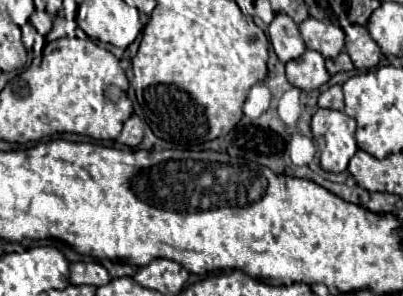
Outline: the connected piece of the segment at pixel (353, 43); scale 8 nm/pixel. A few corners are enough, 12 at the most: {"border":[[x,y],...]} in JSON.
{"border":[[340,25],[356,69],[372,69],[380,47],[365,26]]}

